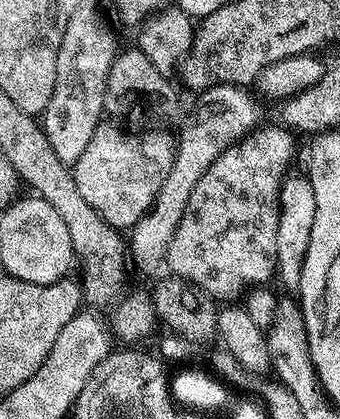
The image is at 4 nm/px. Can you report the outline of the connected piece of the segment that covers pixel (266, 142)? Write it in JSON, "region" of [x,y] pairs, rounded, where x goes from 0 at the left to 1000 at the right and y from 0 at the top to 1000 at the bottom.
{"region":[[[753,303],[618,389],[606,418],[559,456],[541,511],[494,580],[488,632],[503,659],[579,680],[638,721],[691,721],[682,716],[703,699],[785,683],[812,652],[824,449],[871,365],[862,320],[826,305]]]}

